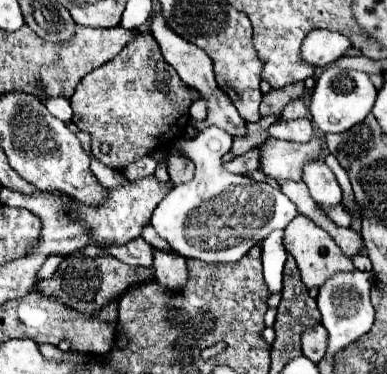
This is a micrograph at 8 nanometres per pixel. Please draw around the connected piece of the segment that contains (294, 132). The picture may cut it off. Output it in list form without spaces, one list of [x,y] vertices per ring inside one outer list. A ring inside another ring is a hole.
[[[298,118],[298,120],[288,120],[288,122],[276,122],[268,128],[268,134],[280,140],[290,140],[290,142],[308,142],[312,138],[312,122],[308,118]]]

